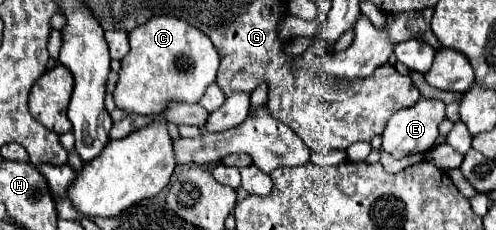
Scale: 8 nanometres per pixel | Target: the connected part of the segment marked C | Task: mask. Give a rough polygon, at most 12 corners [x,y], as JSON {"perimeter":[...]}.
{"perimeter":[[176,17],[128,33],[114,101],[158,117],[198,103],[218,51]]}

